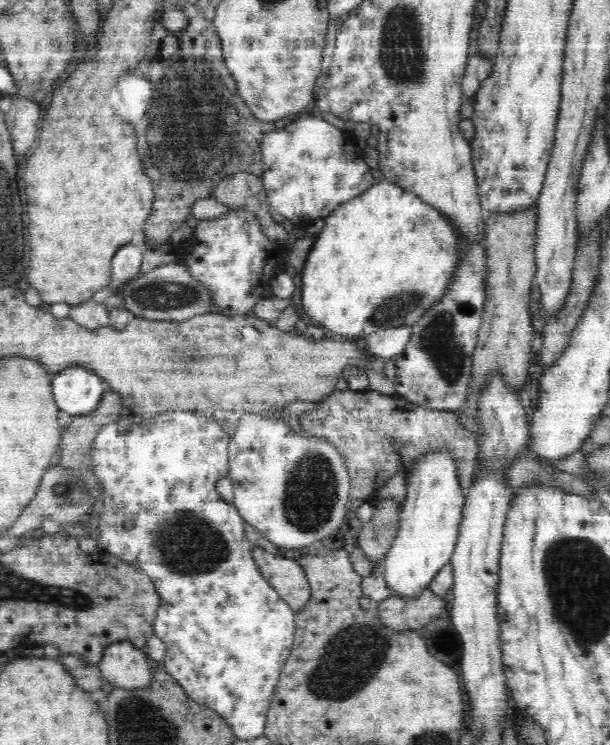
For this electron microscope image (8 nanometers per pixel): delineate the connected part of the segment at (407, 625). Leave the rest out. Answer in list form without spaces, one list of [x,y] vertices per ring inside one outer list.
[[[424,588],[416,598],[391,596],[379,603],[377,613],[392,631],[420,631],[425,624],[446,612],[447,604],[443,596],[438,596],[431,588]]]

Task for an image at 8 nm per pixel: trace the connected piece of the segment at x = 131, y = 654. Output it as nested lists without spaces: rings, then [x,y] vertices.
[[[128,640],[112,642],[104,648],[98,664],[102,676],[113,688],[148,687],[152,680],[152,671],[143,650]]]

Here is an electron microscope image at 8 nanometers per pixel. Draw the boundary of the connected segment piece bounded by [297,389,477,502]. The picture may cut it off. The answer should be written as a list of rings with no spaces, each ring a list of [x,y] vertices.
[[[334,390],[323,401],[316,403],[316,409],[309,414],[303,413],[297,420],[302,420],[298,424],[308,426],[313,435],[324,435],[328,442],[334,443],[335,447],[344,459],[350,482],[350,499],[366,502],[379,492],[382,486],[398,472],[407,472],[411,469],[414,458],[424,451],[432,449],[450,449],[452,455],[458,461],[458,473],[464,490],[468,489],[471,479],[475,475],[477,465],[477,444],[476,437],[472,430],[466,429],[462,423],[456,419],[454,411],[439,411],[427,409],[410,404],[404,398],[388,396],[376,390]]]

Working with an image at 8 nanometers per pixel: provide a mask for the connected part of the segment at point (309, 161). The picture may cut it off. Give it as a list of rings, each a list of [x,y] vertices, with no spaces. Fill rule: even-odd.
[[[318,112],[296,116],[293,122],[281,130],[268,132],[260,144],[264,172],[263,187],[271,208],[280,212],[295,227],[303,227],[318,218],[325,219],[339,204],[356,198],[374,183],[372,172],[362,158],[362,148],[346,142],[342,130],[328,124]]]

